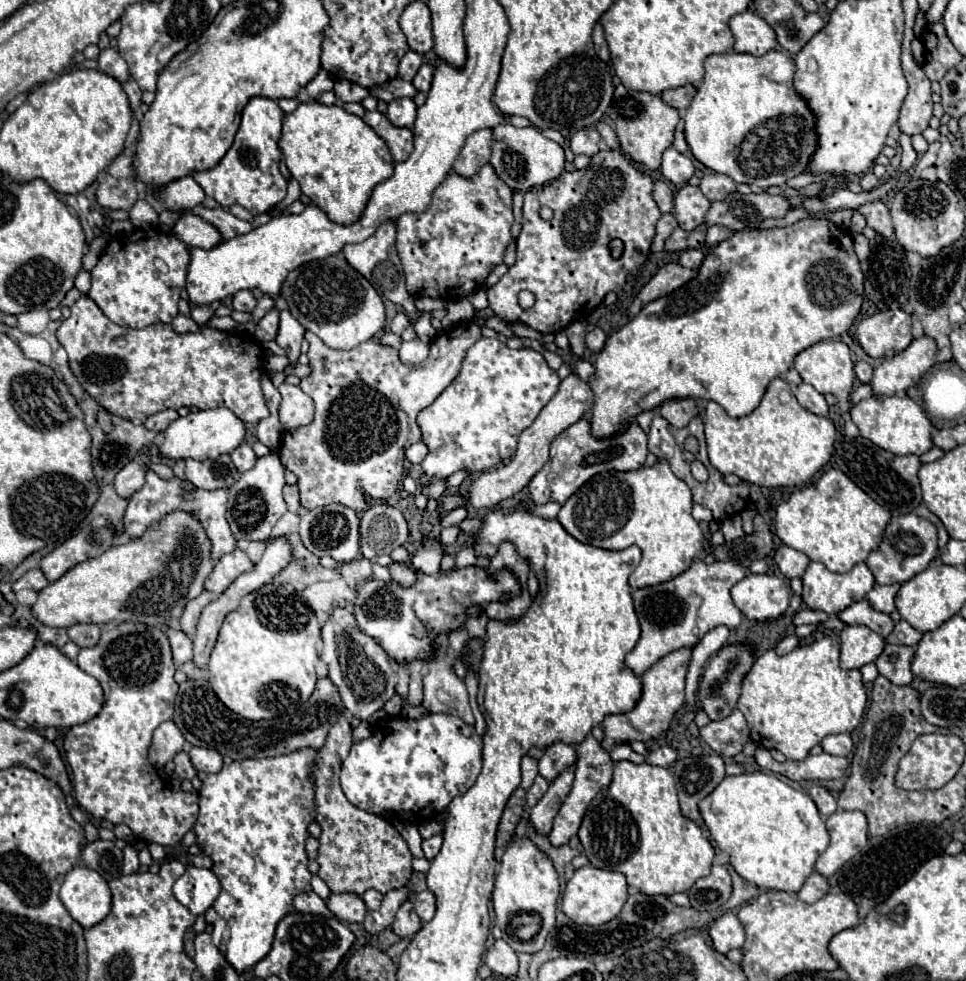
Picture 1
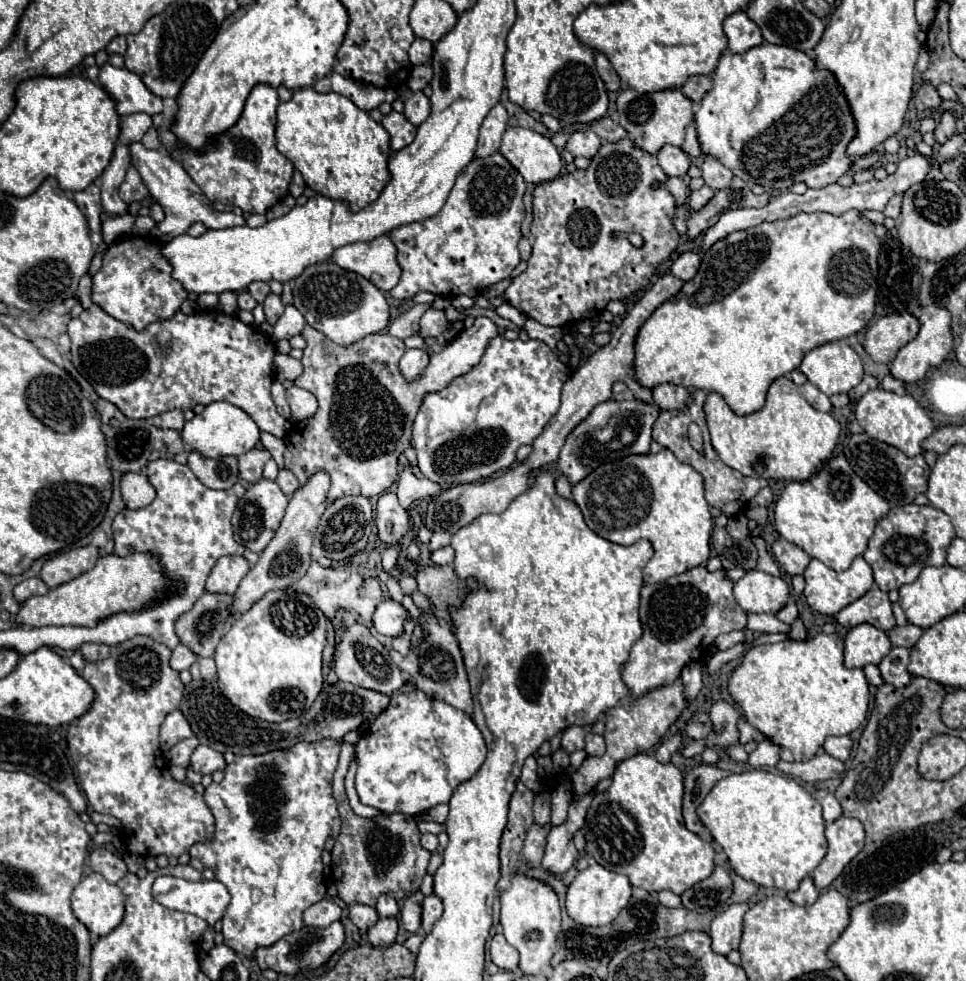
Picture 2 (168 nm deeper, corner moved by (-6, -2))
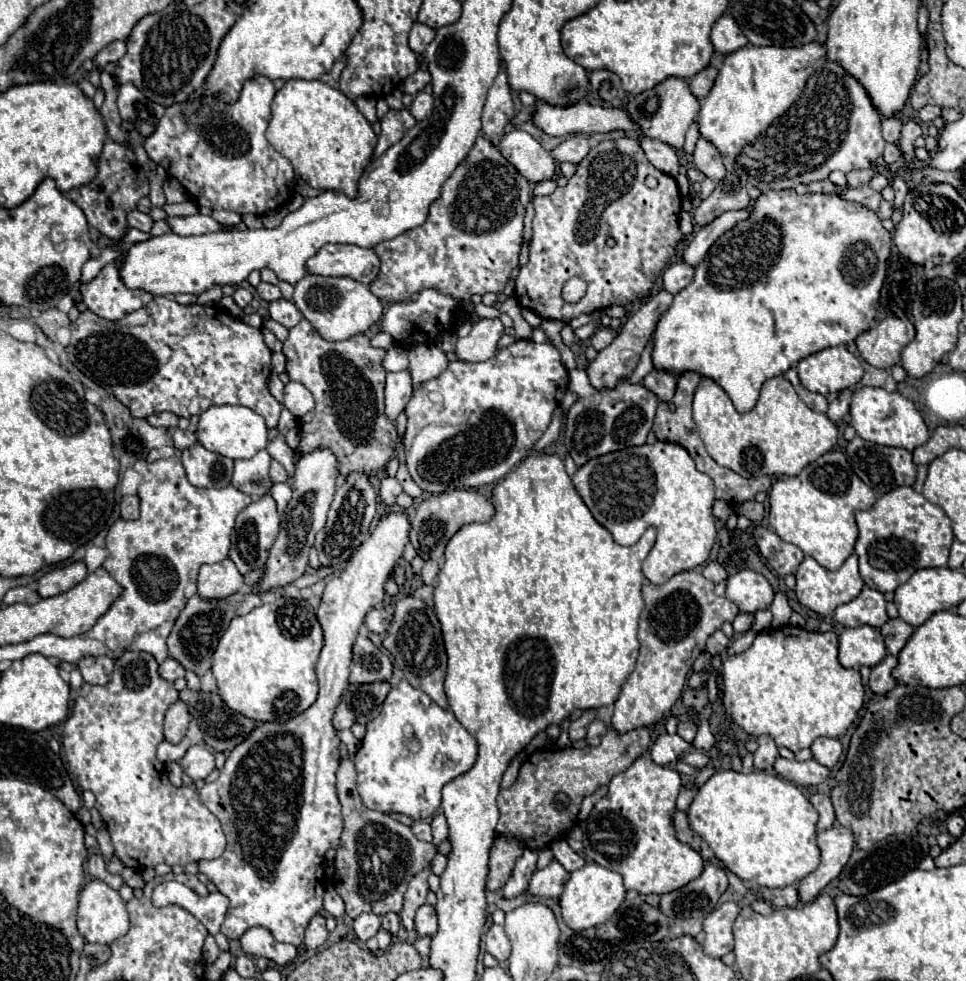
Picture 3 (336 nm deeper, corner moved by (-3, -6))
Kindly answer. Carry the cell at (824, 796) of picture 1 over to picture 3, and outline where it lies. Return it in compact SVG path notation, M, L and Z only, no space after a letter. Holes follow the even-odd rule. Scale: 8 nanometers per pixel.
M812 794L812 796L810 796L810 802L814 804L814 808L816 808L818 814L820 814L818 830L832 828L832 824L834 824L836 818L834 818L834 808L832 808L830 796L826 796L826 794Z

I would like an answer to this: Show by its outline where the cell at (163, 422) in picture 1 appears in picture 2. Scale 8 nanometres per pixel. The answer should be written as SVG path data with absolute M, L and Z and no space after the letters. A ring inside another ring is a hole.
M169 410L169 412L163 412L159 416L153 416L151 418L151 424L155 424L157 428L181 430L183 424L185 424L185 418L183 418L183 412L181 410Z

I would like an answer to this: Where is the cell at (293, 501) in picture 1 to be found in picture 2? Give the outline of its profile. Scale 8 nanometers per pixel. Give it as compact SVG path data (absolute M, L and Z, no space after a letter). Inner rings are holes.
M279 470L277 484L281 486L281 490L283 490L287 496L293 496L293 494L295 494L295 490L299 488L297 478L295 478L295 476L293 476L289 470Z

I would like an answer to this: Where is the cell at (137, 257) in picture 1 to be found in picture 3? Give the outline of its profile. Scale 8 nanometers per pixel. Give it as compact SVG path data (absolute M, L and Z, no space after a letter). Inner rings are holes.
M120 258L104 266L92 282L80 284L82 302L86 308L106 320L120 320L122 316L144 308L152 300L152 294L144 290L126 288L120 280L118 266Z

